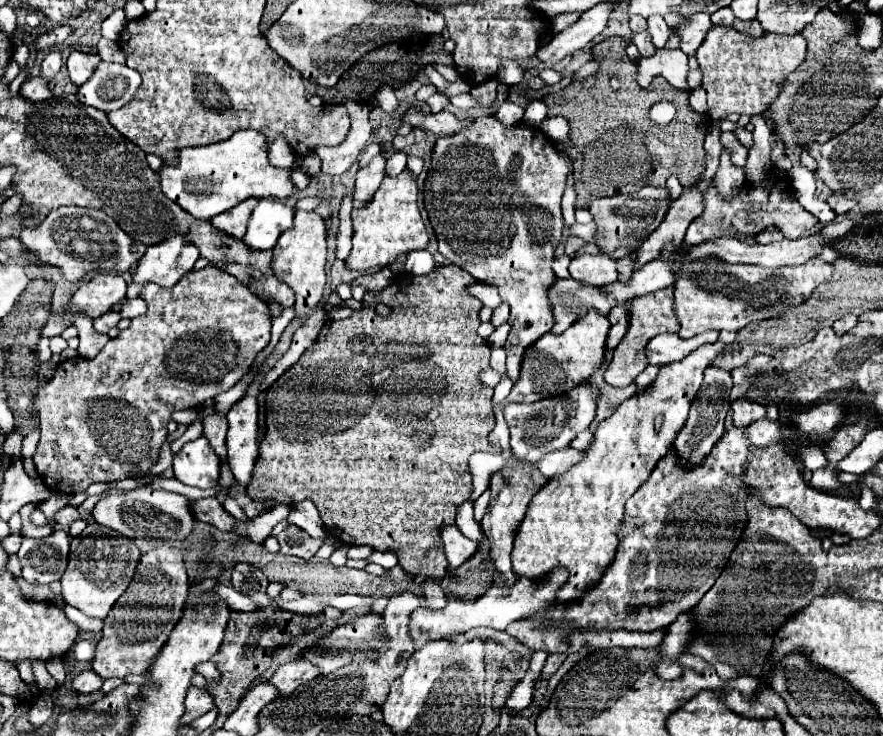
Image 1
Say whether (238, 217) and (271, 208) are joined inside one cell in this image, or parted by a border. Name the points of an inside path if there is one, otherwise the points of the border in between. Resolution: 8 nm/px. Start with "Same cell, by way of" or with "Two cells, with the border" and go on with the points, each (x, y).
Two cells, with the border (243, 240), (243, 237), (247, 232), (247, 225), (249, 219), (253, 214), (253, 209), (257, 206), (258, 200)

